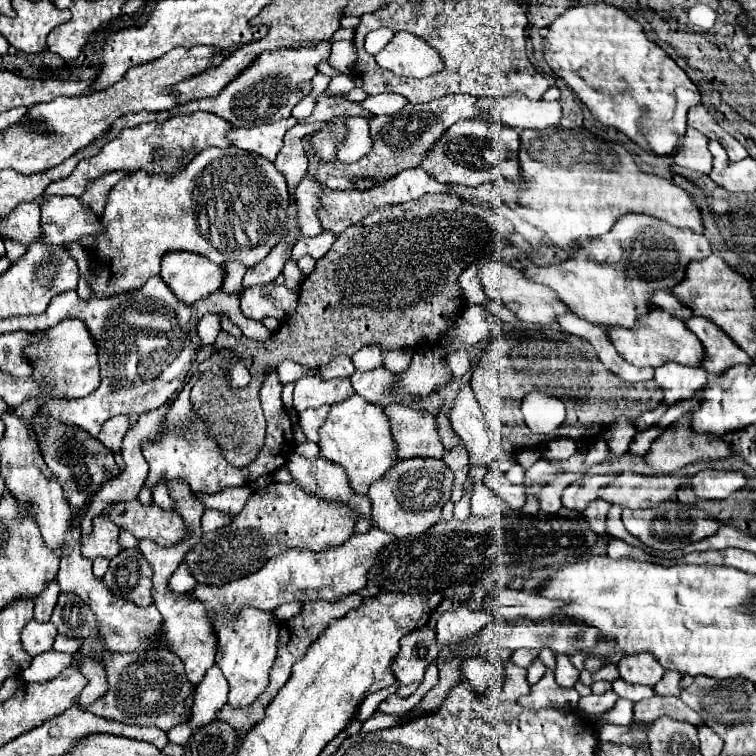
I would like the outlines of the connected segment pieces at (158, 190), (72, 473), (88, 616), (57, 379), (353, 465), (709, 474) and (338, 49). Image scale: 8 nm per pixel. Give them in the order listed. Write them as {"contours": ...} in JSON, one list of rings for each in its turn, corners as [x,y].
{"contours":[[[[232,147],[204,149],[188,169],[180,169],[174,177],[136,171],[128,181],[116,183],[108,195],[102,213],[106,227],[96,235],[96,251],[90,261],[90,289],[96,297],[110,297],[138,289],[148,277],[160,273],[160,257],[168,251],[196,251],[218,265],[226,261],[240,261],[246,267],[256,265],[284,235],[286,207],[288,189],[284,175],[276,173],[276,167],[268,159]]],[[[36,415],[34,427],[36,427],[38,439],[40,439],[40,447],[44,447],[44,449],[40,449],[44,455],[44,461],[48,465],[48,469],[52,471],[52,475],[56,477],[56,481],[60,483],[70,507],[74,507],[74,509],[84,507],[88,497],[102,483],[118,477],[120,469],[114,461],[114,455],[110,451],[106,451],[100,441],[92,439],[82,429],[68,429],[66,425],[56,425],[56,421],[48,421],[42,415]]],[[[60,593],[58,603],[54,607],[54,613],[50,621],[56,625],[58,633],[68,633],[68,635],[86,635],[82,653],[102,653],[104,645],[100,645],[98,629],[96,629],[96,617],[92,617],[92,609],[80,601],[80,597],[72,593]]],[[[66,319],[46,331],[34,333],[30,343],[24,347],[24,355],[34,367],[34,381],[38,381],[40,387],[48,387],[46,395],[56,399],[80,399],[90,395],[96,385],[100,385],[96,345],[82,321]]],[[[360,395],[334,403],[328,419],[320,427],[320,455],[330,463],[340,465],[356,493],[368,493],[368,487],[378,481],[394,463],[392,435],[388,435],[388,417],[378,405],[366,403]]],[[[704,469],[692,477],[690,489],[696,493],[698,499],[726,499],[734,491],[740,491],[746,485],[746,477],[736,471],[716,471]]],[[[338,41],[332,43],[332,55],[328,59],[328,63],[338,69],[340,73],[350,73],[350,67],[356,61],[356,47],[352,41]]]]}

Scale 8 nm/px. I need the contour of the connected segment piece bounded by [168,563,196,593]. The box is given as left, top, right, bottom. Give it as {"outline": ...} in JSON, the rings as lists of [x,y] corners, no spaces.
{"outline":[[[184,563],[176,569],[176,573],[168,581],[168,587],[174,593],[188,593],[188,589],[192,589],[194,585],[196,581],[192,581],[192,575],[188,575],[188,569],[184,569]]]}

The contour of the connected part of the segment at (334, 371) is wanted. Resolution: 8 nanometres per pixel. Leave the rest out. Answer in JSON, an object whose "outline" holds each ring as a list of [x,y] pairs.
{"outline":[[[336,357],[327,365],[318,368],[319,374],[323,380],[334,379],[334,377],[350,377],[356,367],[352,363],[352,359],[348,357]]]}

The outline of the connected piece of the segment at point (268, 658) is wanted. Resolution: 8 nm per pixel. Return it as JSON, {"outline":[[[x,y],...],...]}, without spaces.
{"outline":[[[244,609],[240,617],[224,617],[220,613],[220,639],[218,639],[218,653],[216,653],[216,665],[222,669],[224,677],[230,683],[230,695],[228,703],[232,707],[248,707],[264,693],[270,679],[270,669],[274,665],[276,653],[278,653],[278,629],[280,623],[272,613],[264,613],[258,609]]]}

